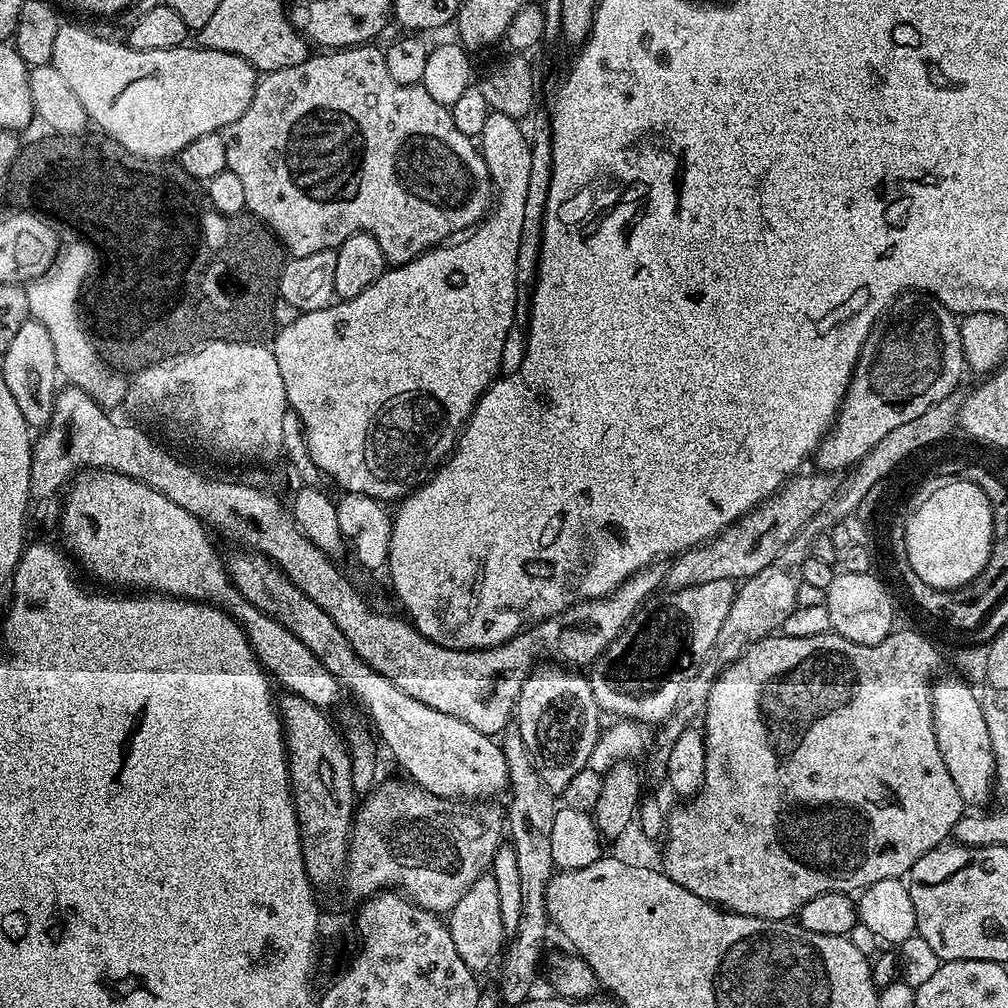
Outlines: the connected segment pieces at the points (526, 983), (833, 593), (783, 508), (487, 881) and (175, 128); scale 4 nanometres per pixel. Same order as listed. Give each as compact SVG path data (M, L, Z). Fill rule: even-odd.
M514 722L502 733L502 747L508 767L508 783L512 792L512 805L506 811L506 832L512 836L512 852L516 855L516 876L520 879L520 917L516 920L516 941L509 943L502 965L508 973L500 980L500 996L506 1003L519 1006L533 995L532 979L540 962L540 943L550 932L546 886L554 875L550 854L550 834L554 830L557 797L538 776L532 755L526 750L520 728Z
M843 570L837 571L826 589L831 631L859 644L877 644L890 635L894 630L892 619L896 616L896 608L892 605L892 596L883 582L885 583L879 575L872 572L850 574Z
M804 475L793 476L780 491L747 512L741 520L735 520L729 528L713 536L711 540L679 553L668 564L663 587L675 590L700 586L702 582L743 582L769 566L791 539L811 525L816 515L820 516L825 511L834 497L831 475Z
M485 874L462 894L458 906L447 913L446 923L450 930L450 938L454 938L454 950L458 950L458 958L466 962L468 969L473 974L481 974L492 963L501 959L506 948L504 940L504 900L500 897L500 884L492 877Z
M67 22L61 23L58 36L54 40L51 64L56 67L58 74L62 74L64 81L70 85L70 90L74 90L78 102L82 102L89 121L93 125L96 123L103 135L109 136L111 140L117 140L121 148L130 150L131 153L141 152L147 156L161 156L173 151L179 154L186 146L190 146L190 142L194 142L194 138L202 138L202 134L220 132L228 128L230 122L234 122L238 118L242 118L242 114L246 114L246 106L250 106L250 102L254 98L258 79L256 69L250 62L246 62L246 58L238 58L238 54L226 54L222 50L210 50L199 46L185 46L170 50L134 50L128 47L127 43L115 44L112 40L103 40L102 37L95 36L94 33L87 32L86 29L79 28L76 24L67 24Z

